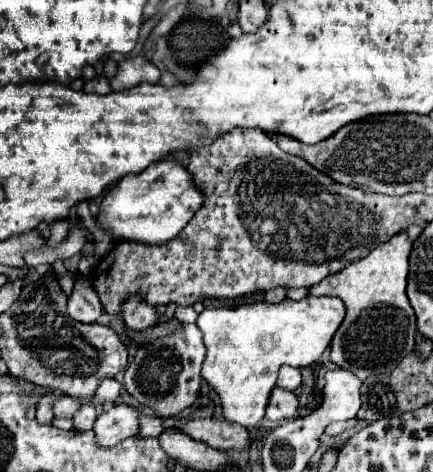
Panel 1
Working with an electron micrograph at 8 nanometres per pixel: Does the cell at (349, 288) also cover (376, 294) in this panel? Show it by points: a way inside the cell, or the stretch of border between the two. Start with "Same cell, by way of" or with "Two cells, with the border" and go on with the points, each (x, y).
Same cell, by way of (361, 303)

